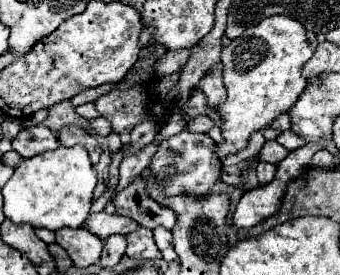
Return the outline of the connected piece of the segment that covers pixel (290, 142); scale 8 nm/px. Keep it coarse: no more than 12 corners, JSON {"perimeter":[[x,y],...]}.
{"perimeter":[[292,130],[276,138],[288,150],[302,148],[306,142]]}

